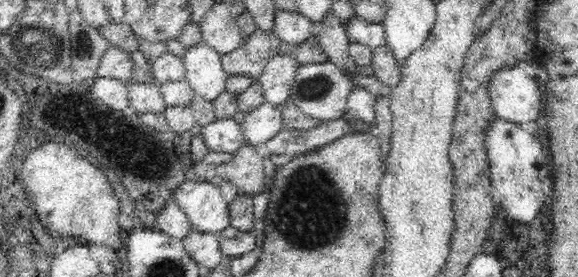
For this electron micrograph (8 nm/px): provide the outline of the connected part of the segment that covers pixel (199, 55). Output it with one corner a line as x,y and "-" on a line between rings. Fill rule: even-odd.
198,43
185,50
183,60
184,80
195,91
197,100
213,103
226,90
226,79
221,54
210,45

